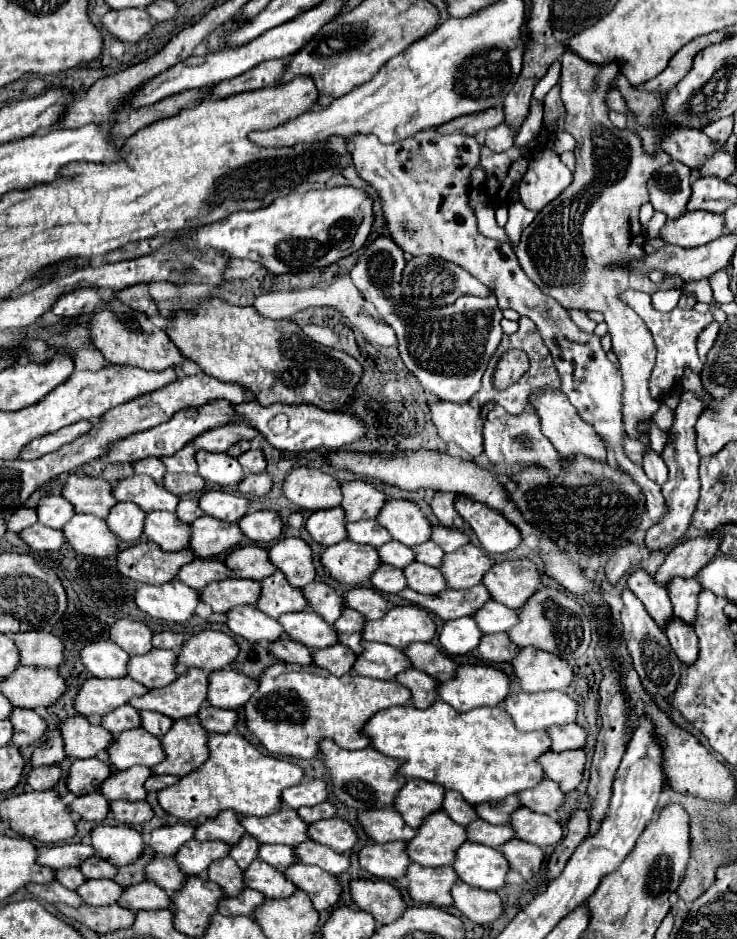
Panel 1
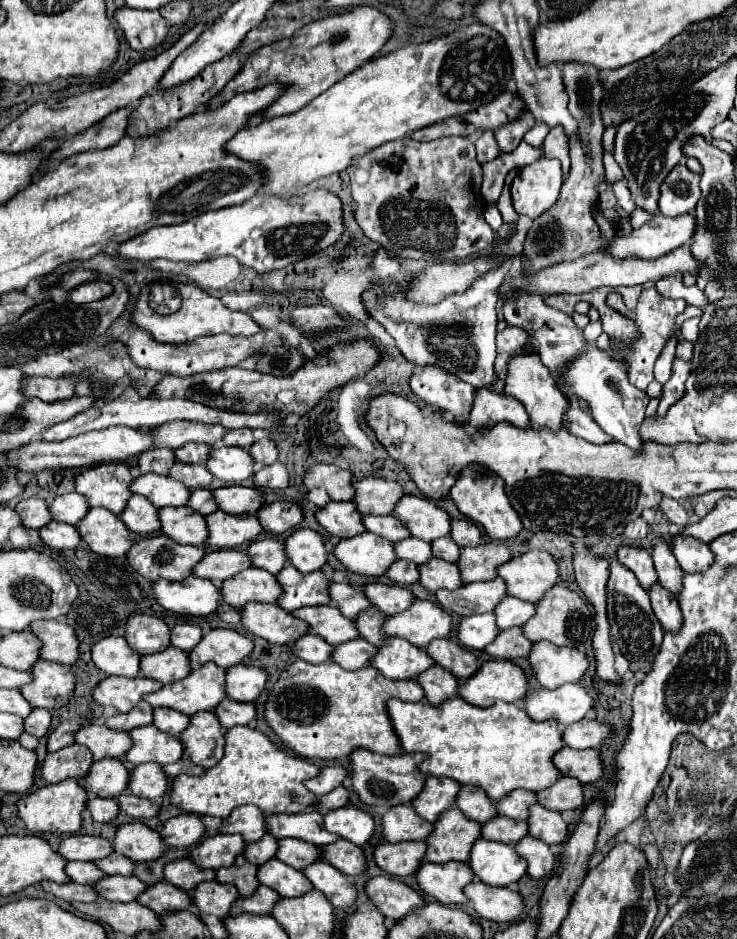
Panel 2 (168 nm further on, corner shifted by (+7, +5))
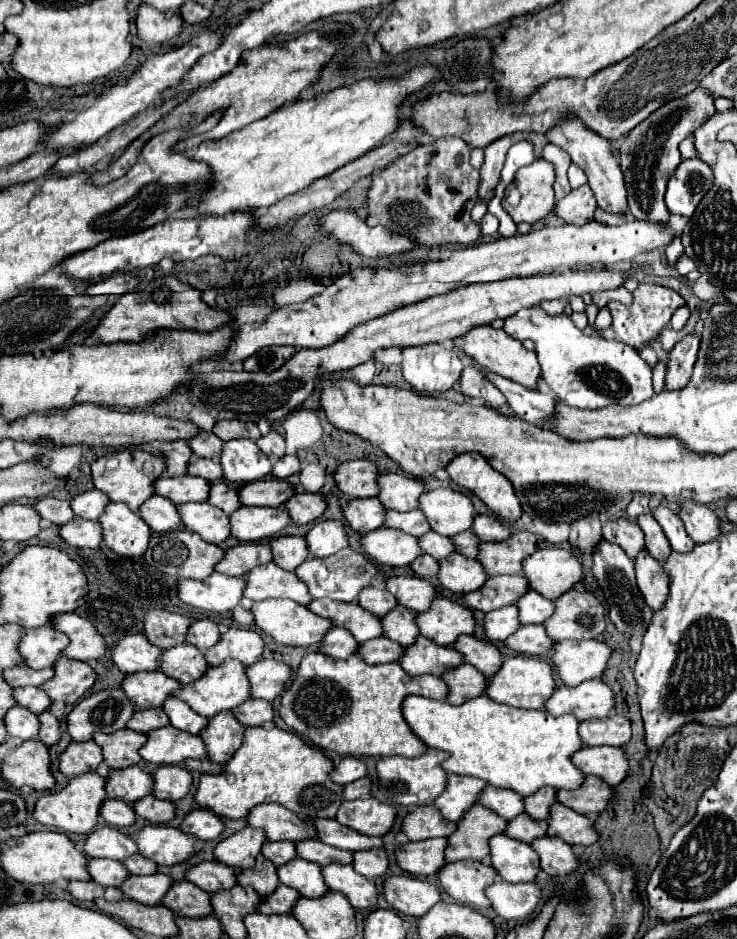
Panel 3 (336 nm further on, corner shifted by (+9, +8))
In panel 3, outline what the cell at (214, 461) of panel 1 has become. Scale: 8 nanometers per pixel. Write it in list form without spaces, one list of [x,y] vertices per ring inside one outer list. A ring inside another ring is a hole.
[[[233,439],[223,443],[221,451],[223,479],[229,483],[249,483],[271,473],[273,465],[251,439]]]

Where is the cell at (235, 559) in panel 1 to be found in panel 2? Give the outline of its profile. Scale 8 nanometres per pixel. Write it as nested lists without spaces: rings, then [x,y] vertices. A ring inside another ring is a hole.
[[[265,538],[265,540],[251,542],[249,548],[247,548],[247,554],[251,556],[251,562],[255,566],[261,566],[275,576],[287,564],[287,554],[285,554],[285,542],[283,540]]]

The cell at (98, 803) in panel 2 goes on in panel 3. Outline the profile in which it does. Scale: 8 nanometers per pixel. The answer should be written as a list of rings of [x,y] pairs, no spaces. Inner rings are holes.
[[[105,799],[99,813],[105,819],[105,823],[115,825],[115,827],[133,825],[135,819],[137,819],[133,807],[129,803],[125,803],[125,801],[119,801],[119,799]]]

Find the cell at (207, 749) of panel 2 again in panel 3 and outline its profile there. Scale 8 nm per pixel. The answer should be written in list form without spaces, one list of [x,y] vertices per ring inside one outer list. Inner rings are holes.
[[[221,711],[209,719],[207,727],[199,735],[207,749],[207,759],[223,765],[239,749],[243,739],[243,725],[237,723],[231,711]]]

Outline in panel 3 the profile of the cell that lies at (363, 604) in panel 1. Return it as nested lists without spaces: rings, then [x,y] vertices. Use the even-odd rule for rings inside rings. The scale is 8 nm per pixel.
[[[401,575],[401,577],[389,577],[387,579],[387,591],[399,599],[399,605],[413,609],[413,611],[427,611],[429,607],[415,607],[415,605],[431,605],[431,601],[437,597],[435,587],[415,575]]]

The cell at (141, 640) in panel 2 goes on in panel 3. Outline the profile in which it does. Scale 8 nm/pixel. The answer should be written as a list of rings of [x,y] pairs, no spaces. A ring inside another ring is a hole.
[[[151,609],[145,613],[143,623],[143,635],[151,641],[151,645],[159,649],[169,649],[185,641],[185,633],[191,619],[177,613]]]

